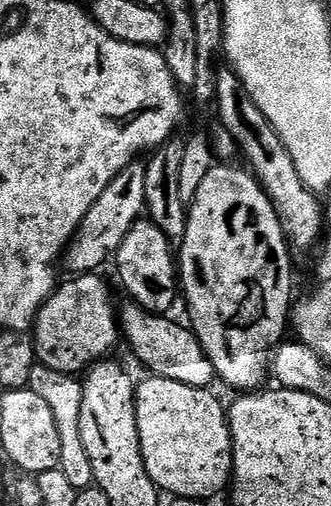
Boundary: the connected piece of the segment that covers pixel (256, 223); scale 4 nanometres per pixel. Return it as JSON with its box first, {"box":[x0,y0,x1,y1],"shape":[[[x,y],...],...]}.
{"box":[179,164,295,391],"shape":[[[214,164],[213,168],[207,171],[206,178],[200,184],[193,204],[188,206],[187,212],[188,221],[184,240],[179,245],[179,285],[183,290],[183,301],[189,304],[189,313],[194,317],[194,321],[191,321],[191,328],[201,338],[201,346],[207,351],[217,376],[222,382],[225,380],[231,388],[241,389],[237,391],[260,390],[266,384],[266,382],[264,383],[265,376],[267,379],[271,373],[271,354],[282,343],[283,338],[286,336],[284,335],[285,329],[287,333],[287,326],[291,321],[291,306],[294,304],[295,296],[293,297],[293,261],[289,258],[289,251],[291,252],[290,242],[286,238],[271,199],[265,193],[264,186],[245,167],[236,169],[233,165]]]}

